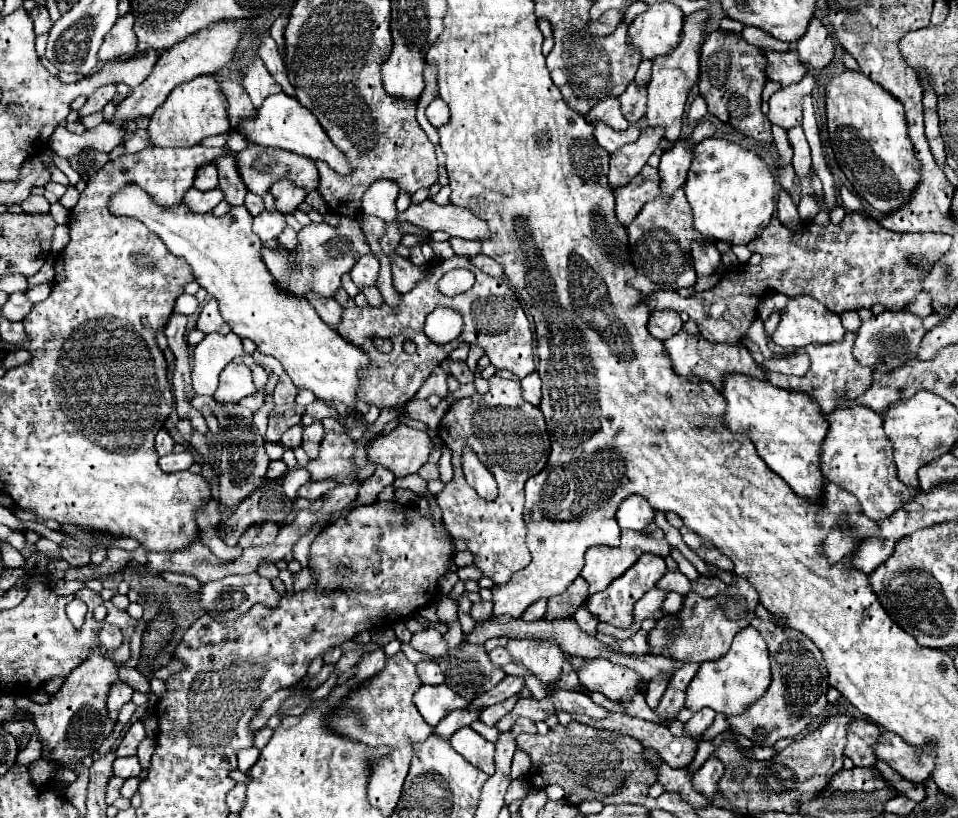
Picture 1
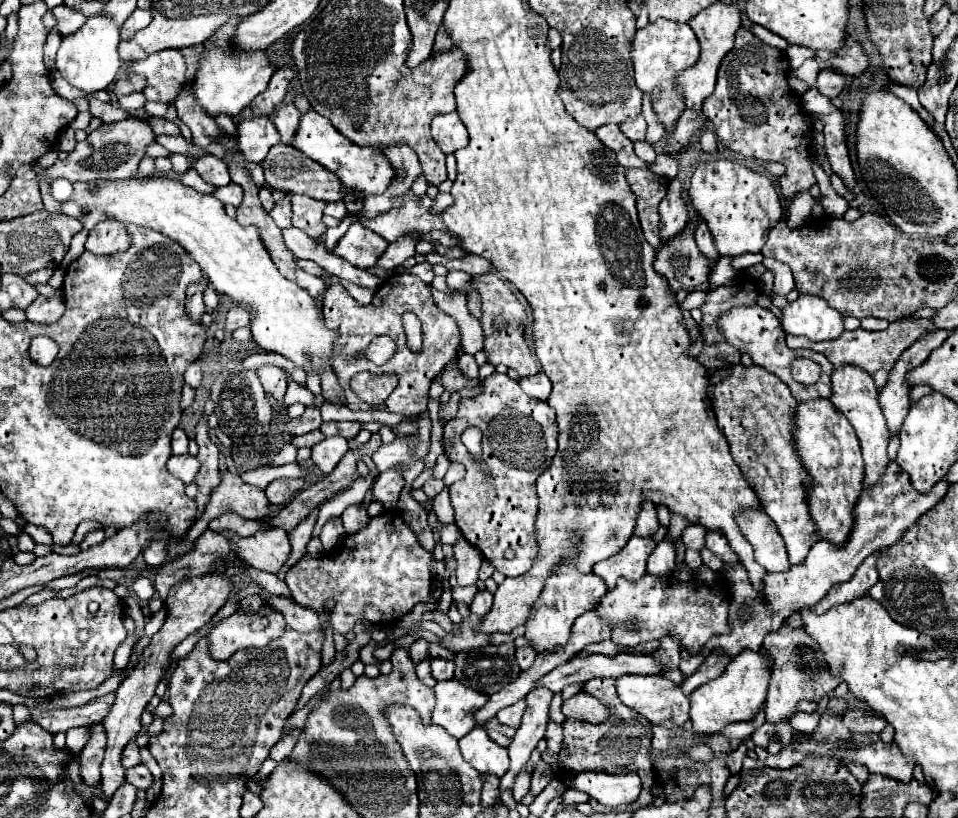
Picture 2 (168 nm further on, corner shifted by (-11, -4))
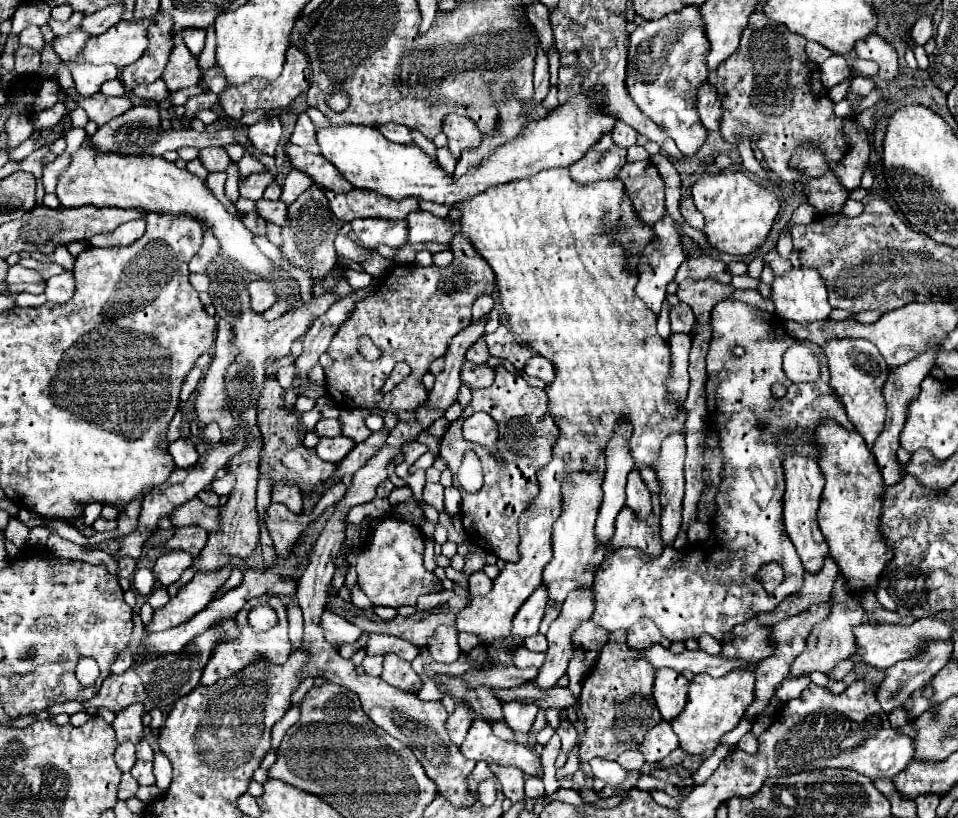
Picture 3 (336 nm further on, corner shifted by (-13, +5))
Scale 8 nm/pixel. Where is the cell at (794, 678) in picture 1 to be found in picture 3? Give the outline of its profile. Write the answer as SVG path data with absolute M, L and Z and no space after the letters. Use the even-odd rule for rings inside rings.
M840 574L840 578L836 578L836 586L832 590L832 598L836 598L836 602L832 602L832 614L824 620L824 624L820 624L820 628L812 630L806 642L804 652L794 660L790 672L800 674L800 672L830 672L836 662L846 660L850 656L850 652L854 652L854 636L852 636L852 628L858 626L864 620L864 608L860 606L858 598L854 598L854 594L844 594L844 576Z

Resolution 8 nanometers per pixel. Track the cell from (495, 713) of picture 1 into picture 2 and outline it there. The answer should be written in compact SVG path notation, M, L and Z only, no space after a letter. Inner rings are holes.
M522 699L522 703L514 703L502 711L498 711L496 719L504 725L512 725L512 727L518 727L520 725L520 719L524 715L524 709L526 709L526 701Z

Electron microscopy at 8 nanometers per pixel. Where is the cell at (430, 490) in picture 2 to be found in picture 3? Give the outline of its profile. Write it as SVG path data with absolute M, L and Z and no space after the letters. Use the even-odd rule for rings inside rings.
M426 484L424 486L424 494L422 494L424 504L434 506L438 512L444 512L444 488L442 484Z

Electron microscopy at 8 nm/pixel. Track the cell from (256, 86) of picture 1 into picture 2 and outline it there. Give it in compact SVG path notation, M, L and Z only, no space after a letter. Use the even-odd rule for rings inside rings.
M282 103L280 107L276 107L276 111L270 117L272 117L272 123L282 137L282 143L290 145L290 139L298 127L300 111L294 107L294 103Z

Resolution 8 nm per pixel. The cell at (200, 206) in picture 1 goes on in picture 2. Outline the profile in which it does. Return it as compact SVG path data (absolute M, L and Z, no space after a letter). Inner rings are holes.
M230 183L230 185L220 187L220 189L214 191L214 197L216 197L218 201L222 201L224 205L226 205L226 203L232 203L234 207L238 207L238 205L242 203L242 195L244 195L244 191L242 191L242 187L238 187L236 183Z

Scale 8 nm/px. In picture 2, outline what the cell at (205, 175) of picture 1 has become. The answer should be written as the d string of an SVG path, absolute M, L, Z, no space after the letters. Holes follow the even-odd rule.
M206 155L206 157L198 159L198 161L194 163L194 169L198 171L198 175L200 175L206 183L210 183L210 185L214 185L214 187L224 187L224 185L230 183L228 165L226 165L222 159L214 157L214 155Z

